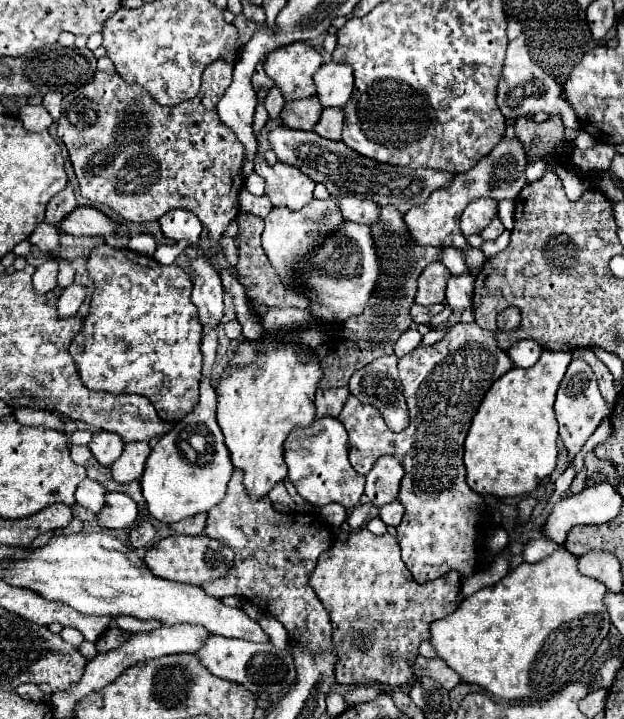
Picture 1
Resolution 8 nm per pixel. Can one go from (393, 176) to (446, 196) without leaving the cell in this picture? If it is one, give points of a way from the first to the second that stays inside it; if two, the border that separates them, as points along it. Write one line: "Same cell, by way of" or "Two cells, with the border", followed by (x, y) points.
Two cells, with the border (404, 214), (418, 205), (423, 205), (432, 191), (440, 187), (447, 187), (452, 182), (455, 174)

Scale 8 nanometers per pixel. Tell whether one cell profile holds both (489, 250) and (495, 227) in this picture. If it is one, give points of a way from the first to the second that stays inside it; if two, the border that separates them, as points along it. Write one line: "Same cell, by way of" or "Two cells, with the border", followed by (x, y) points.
Two cells, with the border (485, 242), (497, 239), (505, 230)

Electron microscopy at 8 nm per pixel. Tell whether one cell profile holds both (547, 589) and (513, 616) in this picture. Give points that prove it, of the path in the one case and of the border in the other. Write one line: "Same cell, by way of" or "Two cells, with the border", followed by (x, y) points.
Same cell, by way of (542, 598)

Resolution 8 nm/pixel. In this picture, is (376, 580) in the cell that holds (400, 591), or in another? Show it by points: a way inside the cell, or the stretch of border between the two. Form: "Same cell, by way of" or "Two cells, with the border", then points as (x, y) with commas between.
Same cell, by way of (382, 585)

